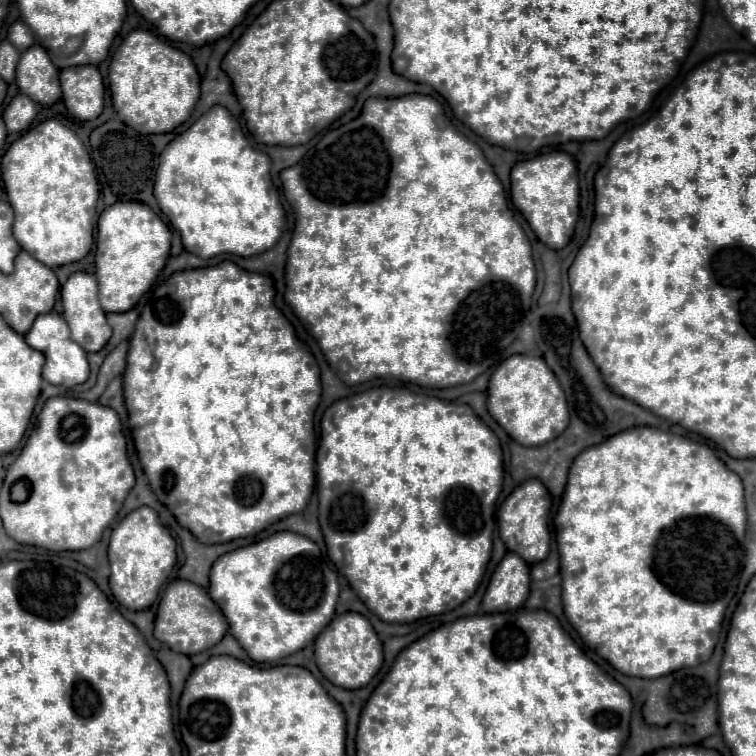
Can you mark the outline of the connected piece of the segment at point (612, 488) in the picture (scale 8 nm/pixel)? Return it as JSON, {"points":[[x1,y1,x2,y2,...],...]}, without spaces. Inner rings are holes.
{"points":[[632,427,606,439,600,445,584,449,570,467,568,485,560,509,554,517,554,525,562,565,560,575,562,575,564,613,570,625,582,637,582,641,590,645,602,659,606,659,614,669,618,669,624,675,644,679,658,679,682,667,694,667,710,659,714,645,718,641,716,633,720,633,726,607,738,589,740,573,744,567,744,535,746,535,746,505,744,505,742,479,734,471,730,471,710,447,662,429]]}

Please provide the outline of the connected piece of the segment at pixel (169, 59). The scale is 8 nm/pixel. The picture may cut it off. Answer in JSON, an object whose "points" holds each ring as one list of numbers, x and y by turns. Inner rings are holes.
{"points":[[144,29,132,31,116,49,108,69,108,83,114,109,122,115,118,119,144,135,174,131,190,117,200,97,200,75,192,59,166,39]]}

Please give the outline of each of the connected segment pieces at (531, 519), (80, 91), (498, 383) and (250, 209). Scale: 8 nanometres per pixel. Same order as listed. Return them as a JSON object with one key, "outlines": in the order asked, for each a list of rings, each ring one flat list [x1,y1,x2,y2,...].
{"outlines":[[[528,479,526,483,518,485,498,509,498,529,502,541,510,551,522,555,522,559,526,559,526,563,530,565,546,559,550,551,550,533,548,533,550,505,552,497,548,489,542,483,538,483,538,479]],[[78,65,60,71,64,105,80,121,96,119,104,109,104,83,98,67]],[[512,355,502,361,488,383,488,411,514,441,526,447,544,445,568,427,566,395,542,357]],[[216,105,204,113,188,131,166,145,156,171,154,197,160,205,160,211,170,219,172,227,180,231,186,251,202,259,210,259,220,253,252,257,276,245,286,223,278,189,270,177,270,165,270,157,252,147,230,111,222,105]]]}

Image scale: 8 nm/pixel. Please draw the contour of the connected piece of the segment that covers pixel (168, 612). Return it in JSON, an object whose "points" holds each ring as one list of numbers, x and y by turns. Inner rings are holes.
{"points":[[176,579,166,587,158,605,158,615,154,625,154,637,158,641,166,643,172,651,178,651,184,655,196,655,220,643,226,631,228,631,228,623,220,607,210,599,204,587,184,579]]}

